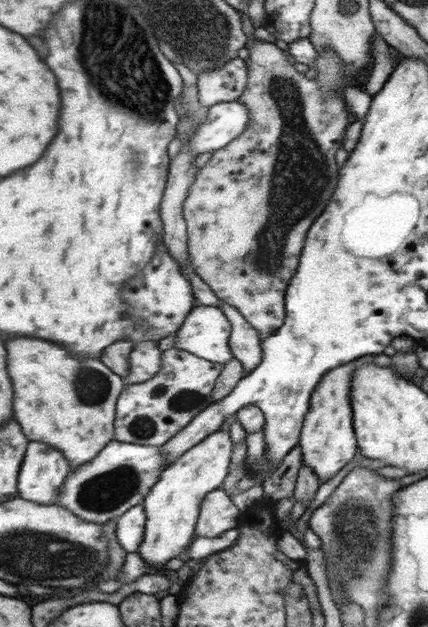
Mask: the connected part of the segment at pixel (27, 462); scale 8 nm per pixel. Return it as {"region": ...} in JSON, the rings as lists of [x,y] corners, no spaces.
{"region":[[[29,441],[17,475],[17,493],[42,505],[55,504],[72,467],[56,449],[41,441]]]}

